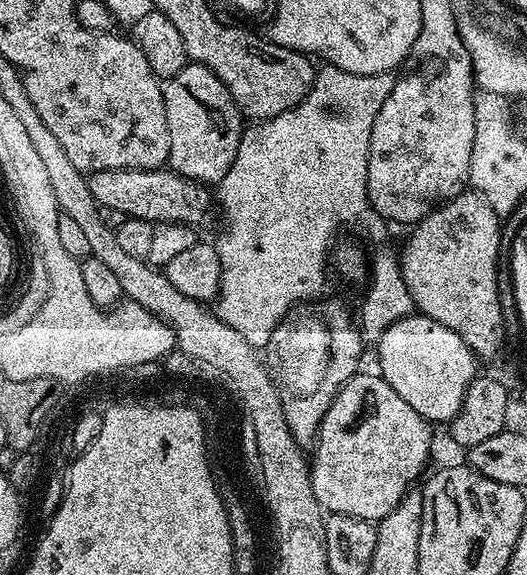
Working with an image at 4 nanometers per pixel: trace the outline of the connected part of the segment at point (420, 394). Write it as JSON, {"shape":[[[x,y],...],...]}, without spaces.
{"shape":[[[420,314],[404,316],[402,320],[384,328],[380,336],[381,341],[377,344],[377,364],[381,367],[378,368],[379,375],[388,382],[391,390],[395,390],[395,394],[399,394],[399,398],[403,398],[403,402],[407,402],[407,406],[411,406],[411,410],[419,413],[424,420],[453,420],[455,414],[459,414],[459,406],[463,406],[467,386],[479,372],[479,361],[467,342],[463,342],[455,330],[447,330],[447,326]]]}

